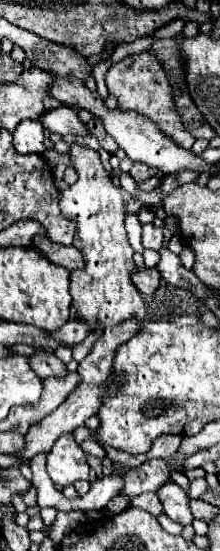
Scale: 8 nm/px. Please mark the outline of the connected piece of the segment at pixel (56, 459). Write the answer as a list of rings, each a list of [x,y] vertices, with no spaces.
[[[72,433],[62,435],[48,451],[48,475],[62,487],[72,485],[78,479],[88,479],[90,465]]]

